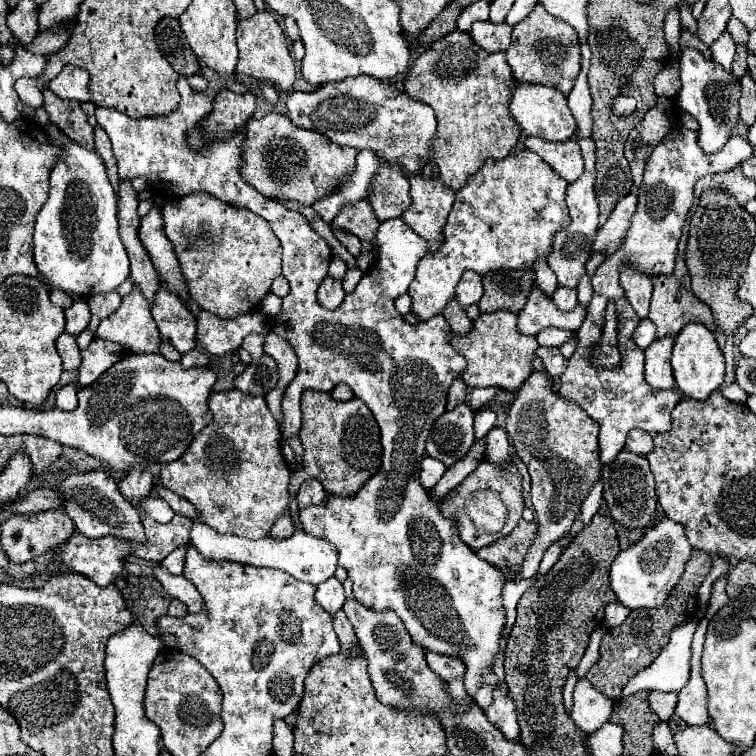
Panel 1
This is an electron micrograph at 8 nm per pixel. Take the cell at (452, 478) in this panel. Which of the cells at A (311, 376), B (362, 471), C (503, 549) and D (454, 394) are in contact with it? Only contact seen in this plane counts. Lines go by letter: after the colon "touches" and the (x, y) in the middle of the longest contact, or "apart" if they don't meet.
A: touches (433, 497)
B: apart
C: apart
D: apart

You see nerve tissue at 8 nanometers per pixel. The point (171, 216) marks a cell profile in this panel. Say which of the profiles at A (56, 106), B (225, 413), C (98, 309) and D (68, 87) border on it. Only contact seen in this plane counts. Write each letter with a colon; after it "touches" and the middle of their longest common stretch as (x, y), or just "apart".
A: apart
B: apart
C: apart
D: apart

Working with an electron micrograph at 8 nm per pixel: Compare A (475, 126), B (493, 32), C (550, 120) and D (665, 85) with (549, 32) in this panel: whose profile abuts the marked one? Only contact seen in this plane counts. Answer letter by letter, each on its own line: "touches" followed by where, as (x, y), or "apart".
A: touches (509, 66)
B: touches (510, 39)
C: touches (542, 84)
D: apart

